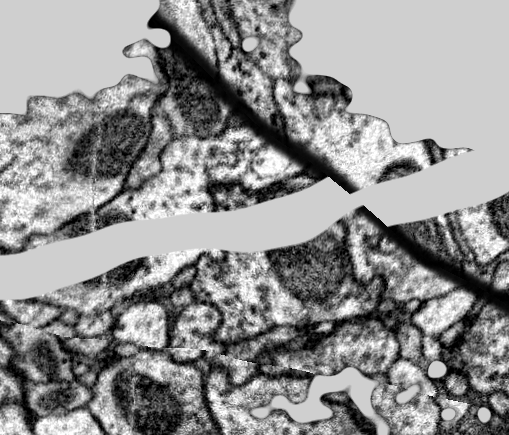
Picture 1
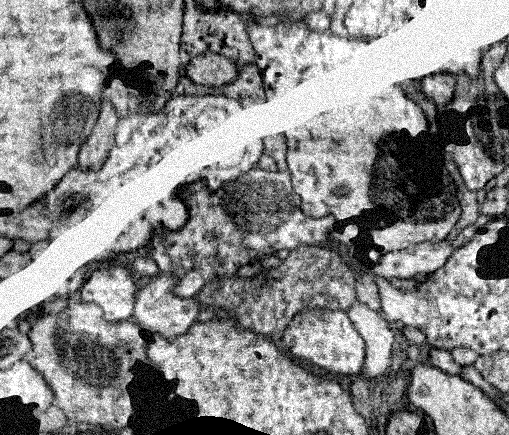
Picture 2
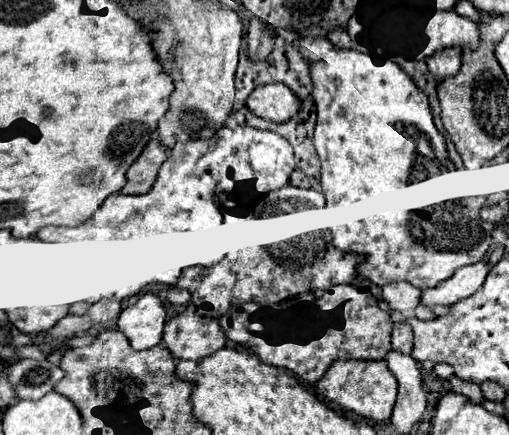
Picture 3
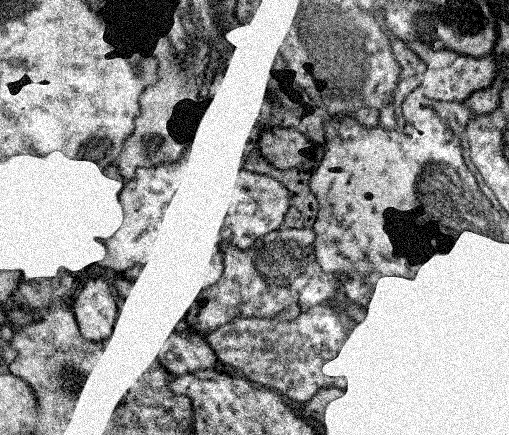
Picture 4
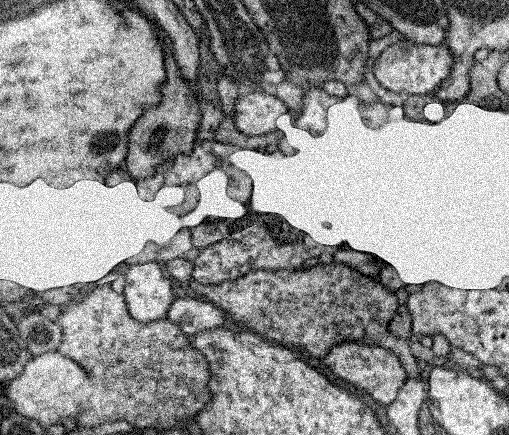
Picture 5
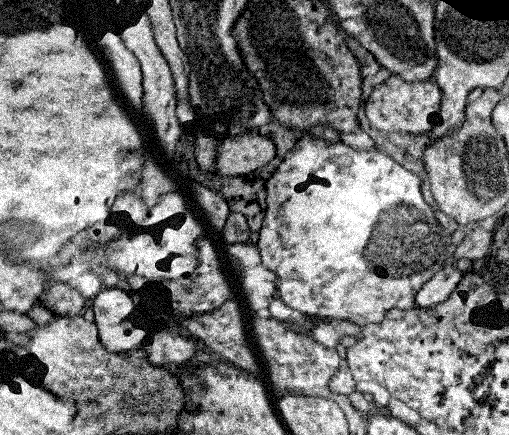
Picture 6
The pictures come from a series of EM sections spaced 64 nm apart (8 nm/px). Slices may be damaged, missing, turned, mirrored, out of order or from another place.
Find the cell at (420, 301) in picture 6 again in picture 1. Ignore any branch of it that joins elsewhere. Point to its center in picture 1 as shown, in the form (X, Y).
(435, 317)

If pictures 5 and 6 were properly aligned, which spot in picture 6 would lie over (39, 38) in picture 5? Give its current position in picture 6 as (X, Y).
(53, 52)

